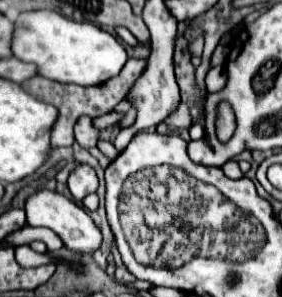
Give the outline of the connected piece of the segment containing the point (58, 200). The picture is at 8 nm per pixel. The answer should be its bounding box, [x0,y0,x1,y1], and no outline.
[25,189,101,253]

